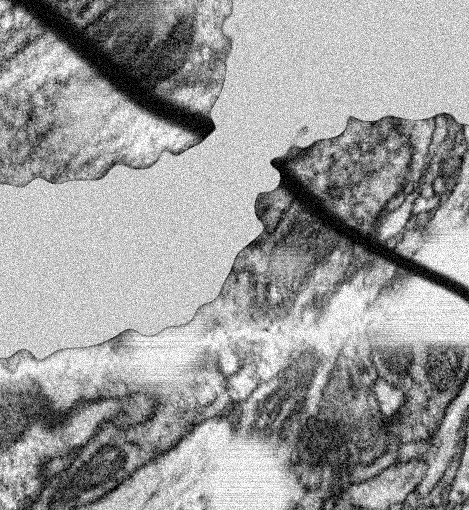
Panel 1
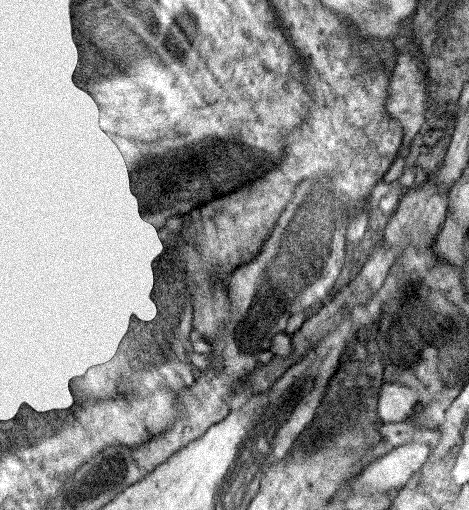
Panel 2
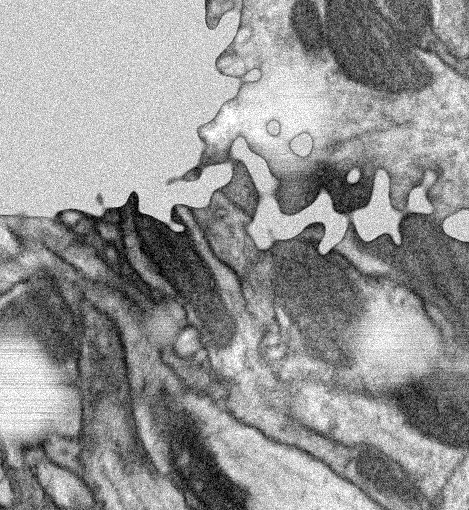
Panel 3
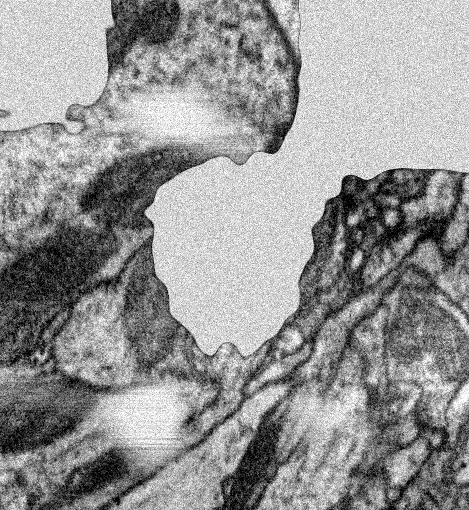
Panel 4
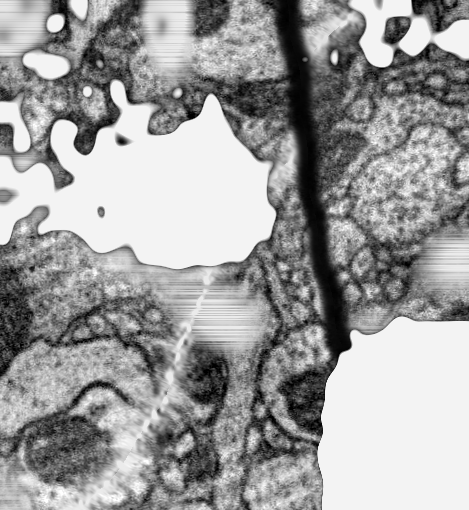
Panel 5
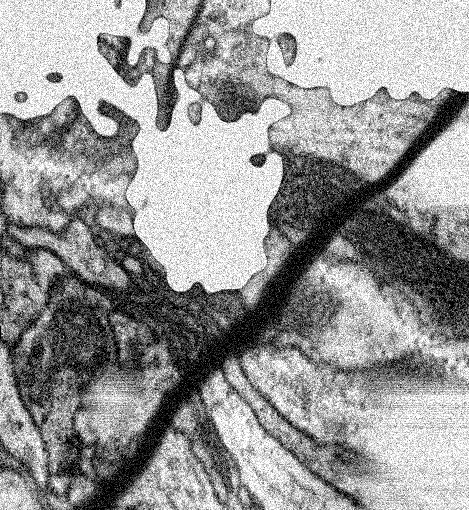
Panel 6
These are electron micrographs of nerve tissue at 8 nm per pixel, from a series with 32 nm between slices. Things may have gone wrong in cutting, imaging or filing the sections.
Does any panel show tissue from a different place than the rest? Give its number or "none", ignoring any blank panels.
5

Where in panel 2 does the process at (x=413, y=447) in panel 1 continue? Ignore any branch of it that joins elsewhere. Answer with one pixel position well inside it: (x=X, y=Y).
(x=424, y=436)

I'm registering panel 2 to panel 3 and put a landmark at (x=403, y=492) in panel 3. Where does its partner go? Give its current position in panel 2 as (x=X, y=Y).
(x=79, y=493)

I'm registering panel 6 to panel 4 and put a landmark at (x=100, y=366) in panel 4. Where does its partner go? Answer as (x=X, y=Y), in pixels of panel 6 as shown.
(x=372, y=350)

